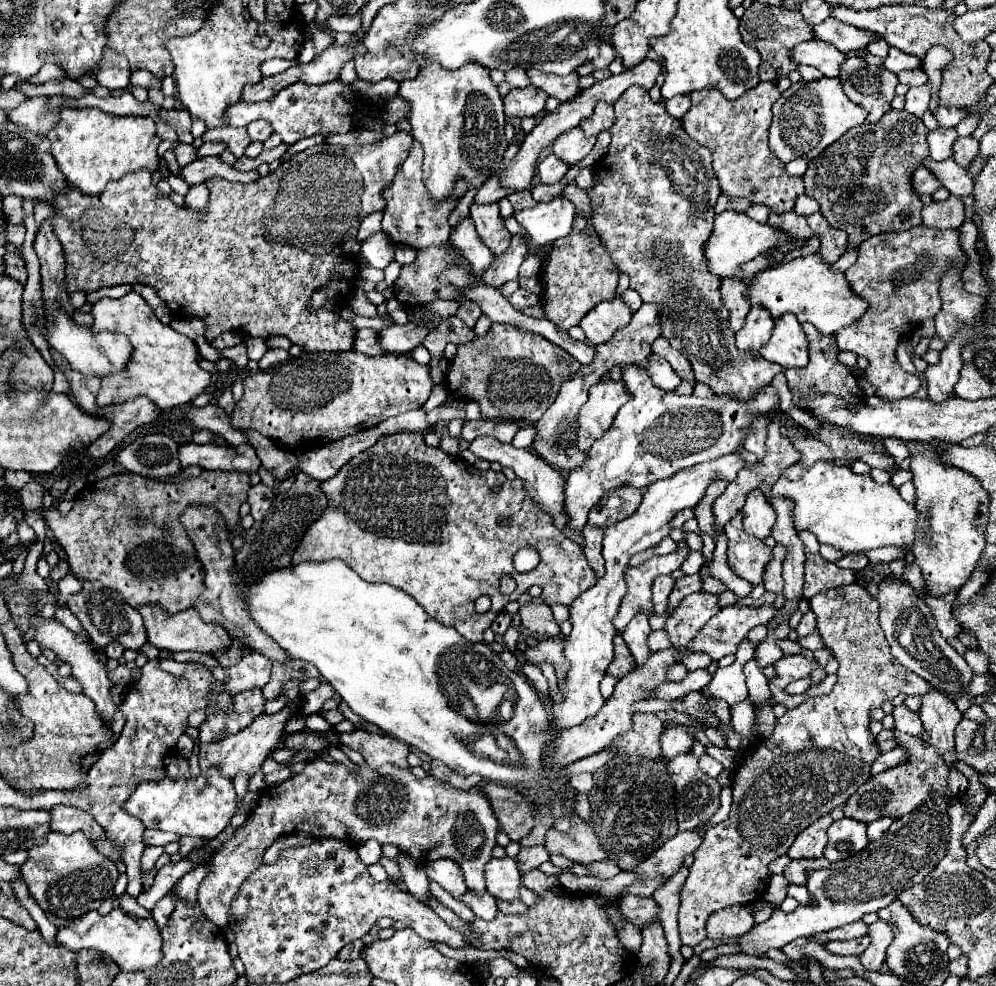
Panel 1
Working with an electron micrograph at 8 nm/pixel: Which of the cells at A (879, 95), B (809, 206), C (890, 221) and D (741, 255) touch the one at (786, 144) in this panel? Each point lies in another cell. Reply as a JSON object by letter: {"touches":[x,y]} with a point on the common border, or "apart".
{"A":{"touches":[852,100]},"B":"apart","C":{"touches":[836,140]},"D":"apart"}

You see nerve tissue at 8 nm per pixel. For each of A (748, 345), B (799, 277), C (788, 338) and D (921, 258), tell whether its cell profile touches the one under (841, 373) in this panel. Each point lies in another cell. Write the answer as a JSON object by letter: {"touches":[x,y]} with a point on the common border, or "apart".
{"A":"apart","B":{"touches":[817,328]},"C":{"touches":[807,350]},"D":{"touches":[837,343]}}

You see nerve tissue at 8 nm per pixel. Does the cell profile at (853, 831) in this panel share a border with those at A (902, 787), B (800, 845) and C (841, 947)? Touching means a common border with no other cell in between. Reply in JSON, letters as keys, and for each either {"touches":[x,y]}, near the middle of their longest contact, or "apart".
{"A":{"touches":[856,820]},"B":{"touches":[826,837]},"C":"apart"}

